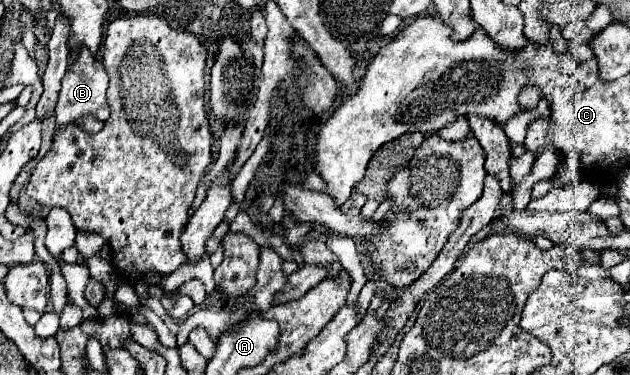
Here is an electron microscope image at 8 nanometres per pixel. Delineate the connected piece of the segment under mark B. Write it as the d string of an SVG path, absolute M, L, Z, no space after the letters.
M80 45L76 51L76 57L70 57L66 77L62 79L62 89L56 105L56 127L76 121L78 117L84 117L84 115L94 115L98 121L106 121L106 117L110 115L106 89L108 89L108 75L102 63L88 49L84 49L84 45Z

